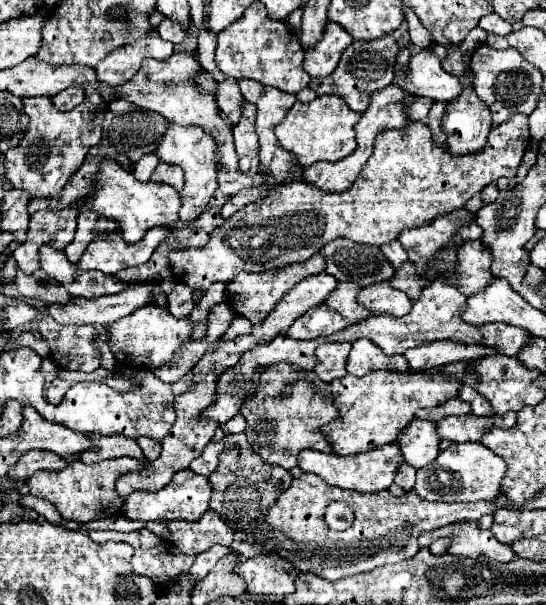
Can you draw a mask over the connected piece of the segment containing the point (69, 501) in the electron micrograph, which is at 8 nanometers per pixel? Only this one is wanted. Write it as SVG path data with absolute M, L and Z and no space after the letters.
M121 457L115 461L99 461L95 465L73 461L61 471L37 471L27 481L27 485L31 487L31 493L35 497L51 501L65 521L87 523L87 521L95 521L103 517L115 517L123 505L123 499L119 499L119 495L115 493L115 479L119 475L139 471L143 467L145 465L135 463L135 459L131 457Z

